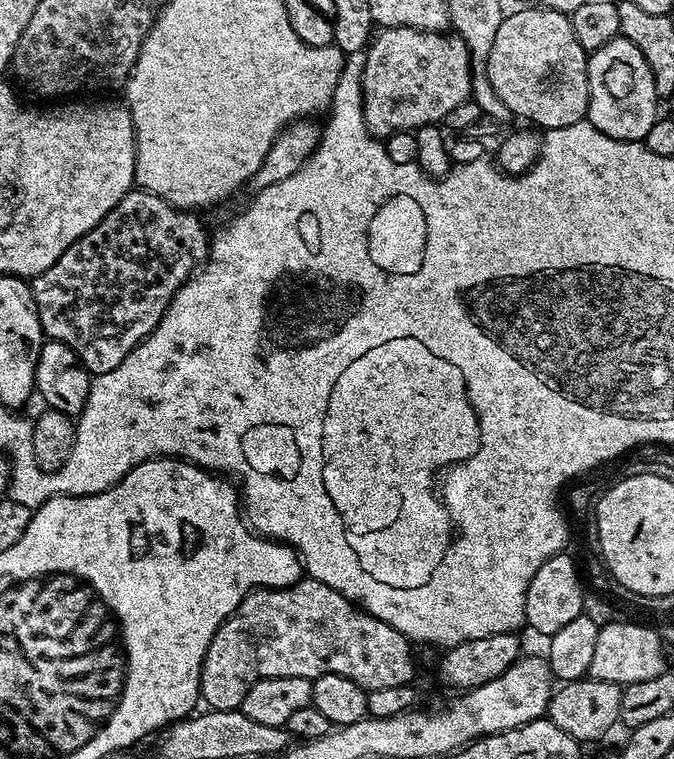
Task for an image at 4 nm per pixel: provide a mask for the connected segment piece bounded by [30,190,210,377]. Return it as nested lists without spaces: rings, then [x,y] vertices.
[[[127,192],[122,202],[94,230],[67,248],[54,266],[31,277],[32,297],[45,337],[70,346],[93,377],[114,370],[162,322],[174,294],[208,259],[210,232],[196,216],[195,211],[176,208],[153,192]]]

